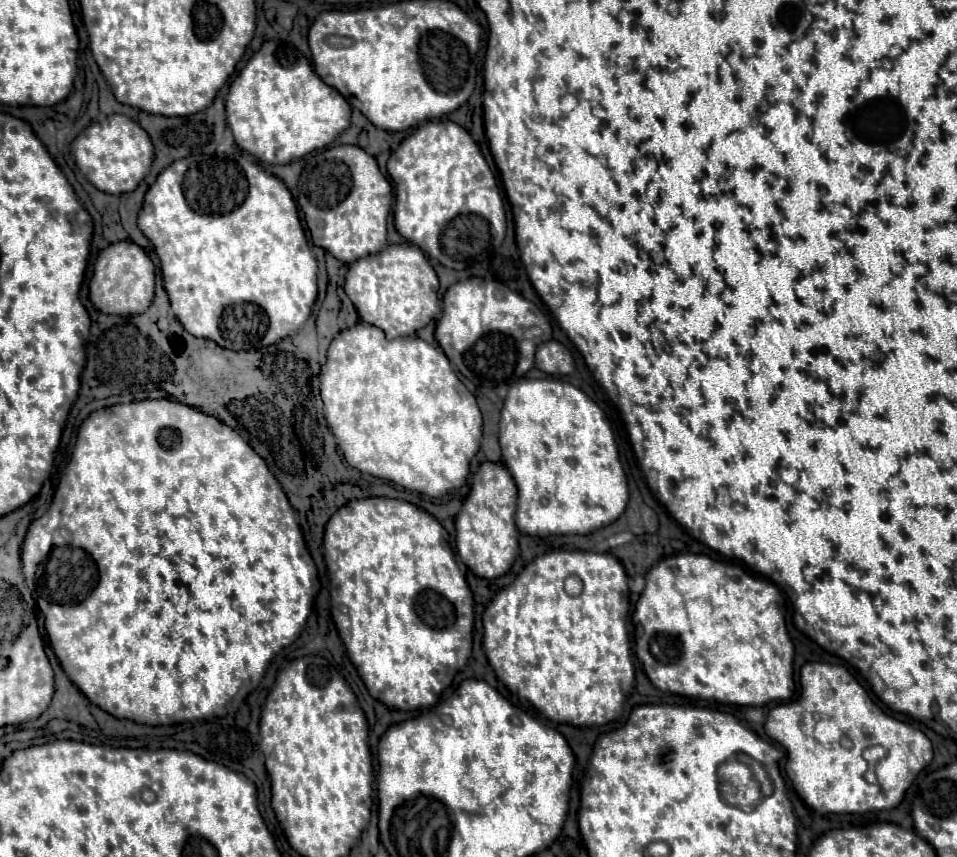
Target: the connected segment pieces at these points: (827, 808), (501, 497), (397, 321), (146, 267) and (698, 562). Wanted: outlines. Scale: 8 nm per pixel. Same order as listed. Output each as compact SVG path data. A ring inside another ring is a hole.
M808 663L800 669L800 684L800 697L770 709L764 725L766 735L788 751L784 769L796 793L820 815L854 815L896 807L916 775L932 761L932 743L928 737L912 725L900 727L898 719L884 715L842 665ZM809 720L817 720L813 732L806 732ZM870 745L882 745L892 753L892 761L880 765L882 775L876 785L864 779L866 761L862 751Z
M482 463L470 495L466 497L460 513L456 515L456 549L460 559L478 577L496 579L510 571L518 553L518 531L514 525L516 513L516 483L502 463Z
M388 245L378 255L358 259L348 267L344 291L354 303L360 319L382 329L388 339L414 335L440 313L438 277L428 257L416 245Z
M118 241L108 245L94 263L94 275L88 283L90 301L106 315L130 317L144 313L154 297L154 263L150 257L132 241Z
M694 553L666 557L646 573L646 589L642 591L634 609L634 623L640 625L640 635L636 637L636 657L642 661L650 683L660 691L676 693L682 697L694 697L694 699L714 699L714 701L730 703L730 705L768 705L774 701L788 701L794 695L794 671L792 671L794 645L786 631L784 613L780 609L780 597L782 593L772 581L754 577L738 565L726 565L706 555L694 555Z

